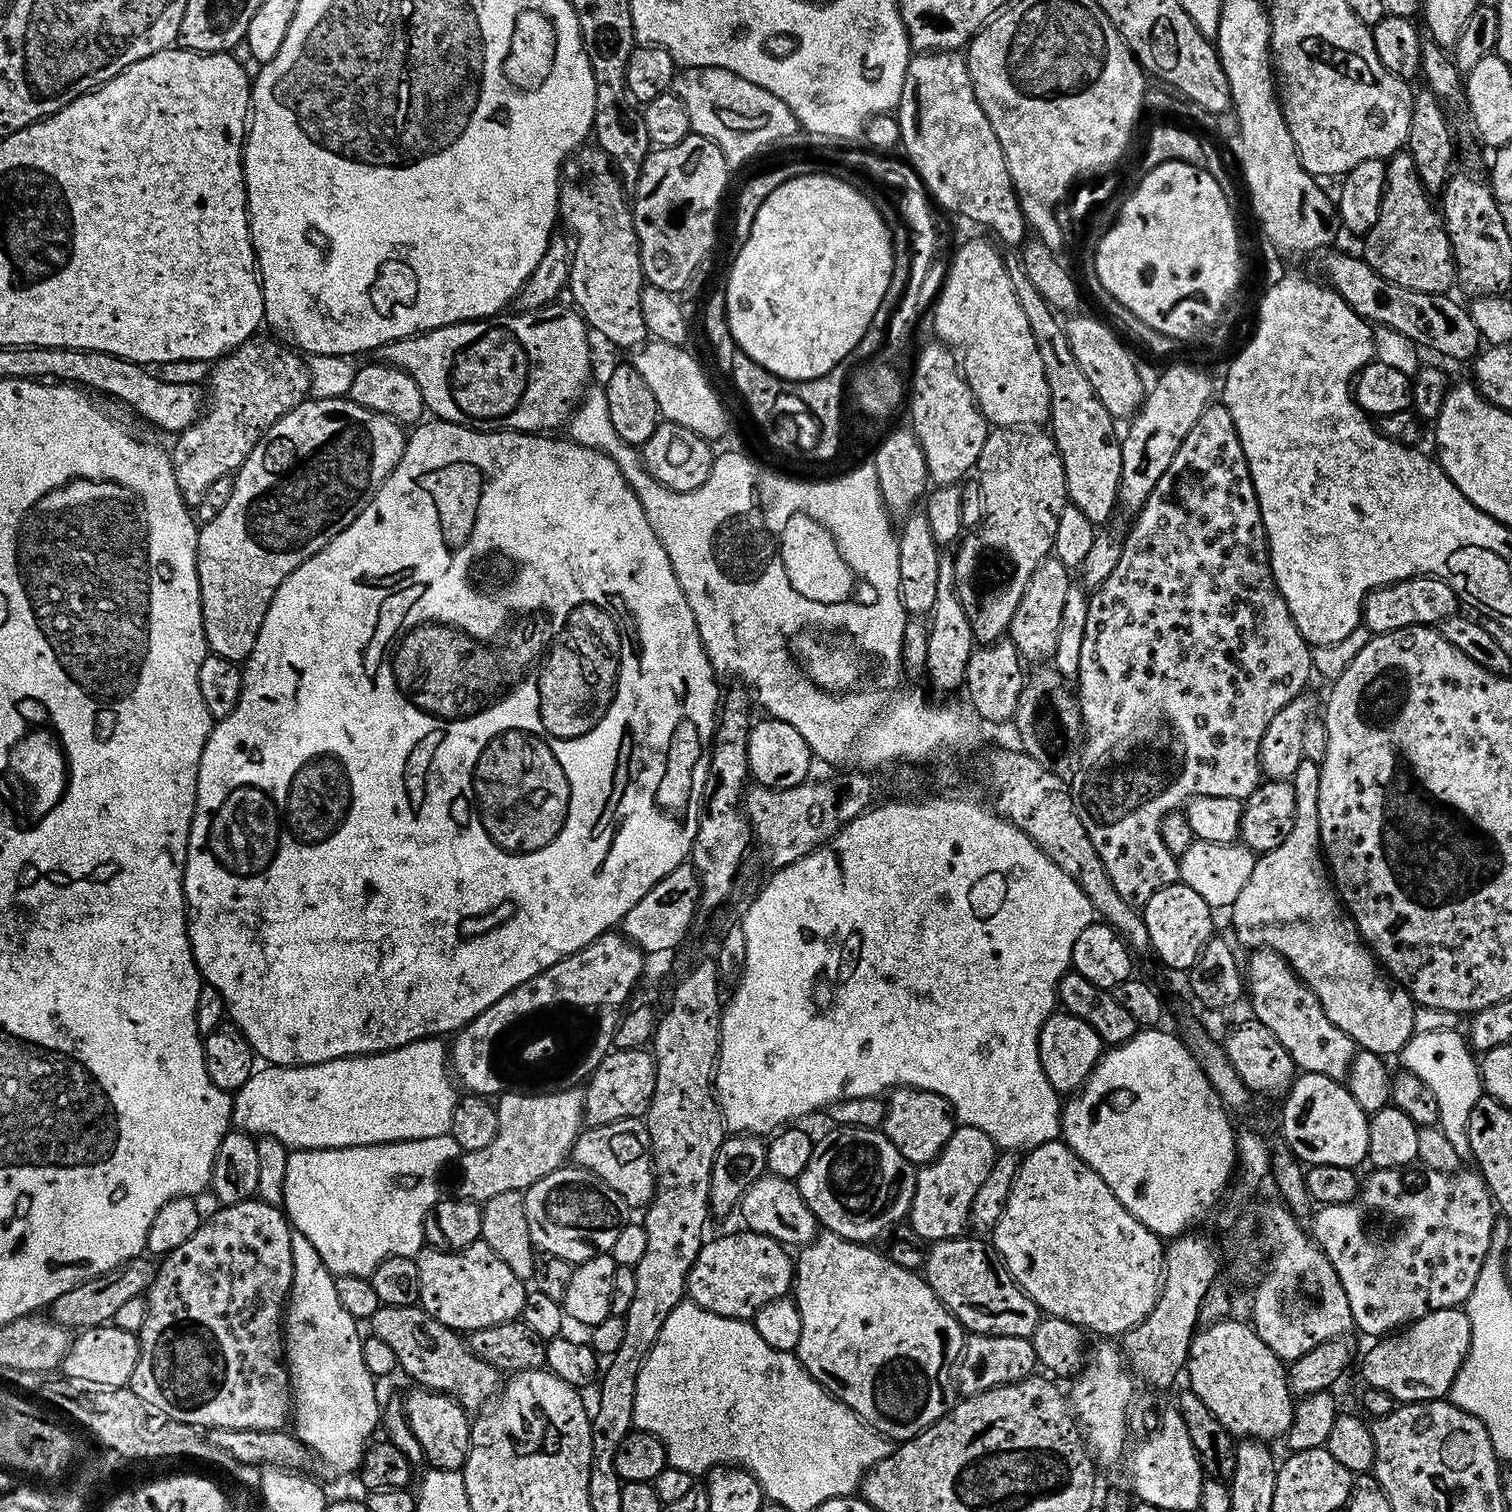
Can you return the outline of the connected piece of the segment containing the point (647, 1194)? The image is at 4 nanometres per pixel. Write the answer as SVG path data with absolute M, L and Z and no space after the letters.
M643 1119L619 1120L606 1128L592 1128L585 1131L576 1144L576 1149L572 1151L572 1160L575 1167L586 1168L596 1176L601 1176L606 1183L618 1194L624 1197L625 1205L643 1209L655 1197L657 1193L657 1176L653 1167L652 1135L648 1133L648 1125Z

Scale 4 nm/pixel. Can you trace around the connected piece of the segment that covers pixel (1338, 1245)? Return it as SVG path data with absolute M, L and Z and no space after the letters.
M1439 1172L1437 1176L1432 1176L1432 1178L1424 1178L1424 1189L1420 1190L1420 1194L1418 1192L1414 1192L1414 1194L1398 1194L1398 1190L1396 1192L1392 1192L1392 1194L1388 1194L1388 1192L1380 1192L1380 1190L1386 1190L1386 1188L1372 1188L1370 1186L1370 1190L1376 1190L1374 1194L1368 1194L1368 1198L1364 1198L1362 1200L1362 1206L1360 1206L1360 1210L1358 1210L1358 1206L1356 1208L1350 1208L1350 1210L1340 1210L1340 1204L1338 1204L1338 1210L1325 1210L1324 1207L1321 1207L1319 1211L1312 1216L1310 1220L1310 1228L1311 1235L1314 1237L1315 1243L1320 1245L1320 1249L1325 1252L1330 1258L1330 1262L1334 1266L1334 1270L1338 1270L1338 1278L1342 1278L1342 1286L1346 1290L1346 1294L1350 1298L1350 1310L1352 1311L1352 1319L1354 1321L1355 1327L1357 1329L1361 1328L1362 1331L1365 1332L1368 1336L1380 1336L1376 1338L1388 1338L1391 1332L1399 1333L1401 1330L1407 1329L1409 1326L1413 1324L1417 1324L1419 1320L1422 1318L1426 1318L1432 1312L1437 1312L1438 1310L1446 1310L1447 1308L1460 1308L1461 1306L1467 1305L1468 1299L1472 1297L1476 1292L1476 1287L1478 1286L1478 1278L1482 1274L1482 1266L1486 1262L1486 1258L1490 1254L1490 1246L1492 1245L1492 1236L1496 1232L1496 1225L1498 1223L1498 1210L1495 1205L1491 1204L1491 1201L1484 1200L1484 1196L1480 1192L1460 1192L1460 1188L1455 1184L1454 1179L1449 1178L1445 1173Z

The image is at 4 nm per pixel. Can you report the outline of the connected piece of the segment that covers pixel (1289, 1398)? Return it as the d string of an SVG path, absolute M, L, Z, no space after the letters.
M1227 1318L1197 1331L1186 1372L1192 1375L1191 1391L1233 1437L1259 1439L1262 1432L1279 1439L1293 1427L1296 1402L1289 1385L1289 1369L1262 1342L1251 1323Z

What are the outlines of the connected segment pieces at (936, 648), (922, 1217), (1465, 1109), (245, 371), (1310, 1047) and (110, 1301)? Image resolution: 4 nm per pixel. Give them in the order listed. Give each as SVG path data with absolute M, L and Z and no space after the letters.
M945 551L939 558L938 594L933 603L934 622L928 640L928 666L932 682L946 690L961 689L965 683L968 662L974 651L975 632L971 619L961 603L957 586L959 583L955 553Z
M967 1126L957 1127L947 1144L945 1144L944 1151L935 1160L923 1165L917 1171L920 1173L915 1173L916 1193L912 1199L912 1211L910 1213L913 1230L922 1239L928 1240L927 1242L939 1242L959 1237L963 1233L960 1231L963 1230L968 1216L970 1220L973 1215L976 1199L978 1198L978 1190L982 1190L982 1186L986 1186L986 1178L990 1178L997 1159L998 1149L996 1145L992 1143L992 1139L989 1136L982 1134L982 1130Z
M1420 1030L1404 1047L1403 1060L1403 1067L1407 1071L1422 1078L1422 1082L1426 1082L1426 1086L1430 1086L1430 1090L1434 1090L1434 1098L1438 1098L1442 1130L1446 1133L1460 1160L1462 1162L1471 1161L1473 1159L1472 1147L1467 1130L1470 1122L1470 1110L1474 1110L1474 1106L1486 1091L1481 1080L1481 1065L1474 1055L1469 1041L1465 1037L1463 1040L1456 1032L1423 1032Z
M276 343L272 348L272 364L256 364L256 360L244 360L244 364L236 368L235 358L229 355L220 365L216 364L211 369L212 409L208 413L205 411L191 428L179 433L177 440L180 441L174 451L176 477L185 493L203 493L219 479L239 472L250 454L265 439L268 429L309 399L314 388L314 376L310 368L304 365L303 359L305 357L299 351Z
M1264 926L1259 930L1261 931L1260 936L1254 937L1252 944L1256 948L1261 948L1257 952L1249 954L1248 964L1246 960L1246 988L1249 999L1252 998L1253 1017L1274 1032L1278 1042L1288 1050L1291 1058L1293 1058L1297 1069L1300 1069L1303 1073L1322 1074L1332 1080L1343 1081L1352 1072L1358 1058L1356 1041L1326 1018L1325 1010L1318 1002L1317 996L1313 994L1311 988L1300 980L1299 975L1290 963L1289 957L1287 960L1282 953L1272 952L1272 948L1280 948L1283 944L1285 947L1285 929L1280 926Z
M137 1258L125 1265L123 1270L112 1278L117 1278L116 1280L109 1277L95 1277L77 1285L50 1306L53 1323L69 1330L91 1330L109 1325L120 1308L132 1300L143 1297L149 1291L157 1278L157 1267L155 1261L152 1263L148 1258Z

